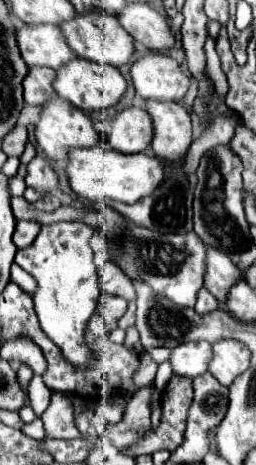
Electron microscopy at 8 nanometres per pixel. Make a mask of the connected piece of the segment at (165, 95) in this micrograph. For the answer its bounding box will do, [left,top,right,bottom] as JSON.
[130,51,190,101]

